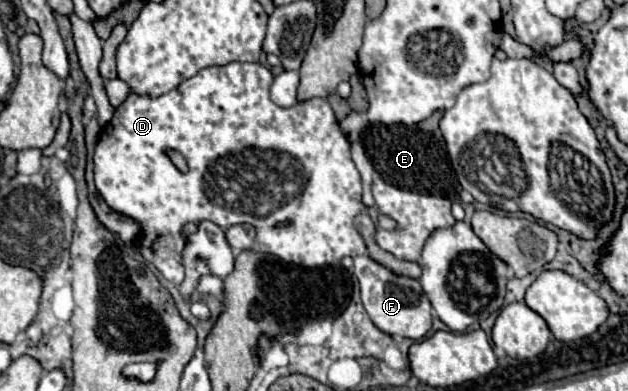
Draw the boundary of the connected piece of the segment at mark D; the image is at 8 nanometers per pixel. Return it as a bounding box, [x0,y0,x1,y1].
[94,63,366,287]

